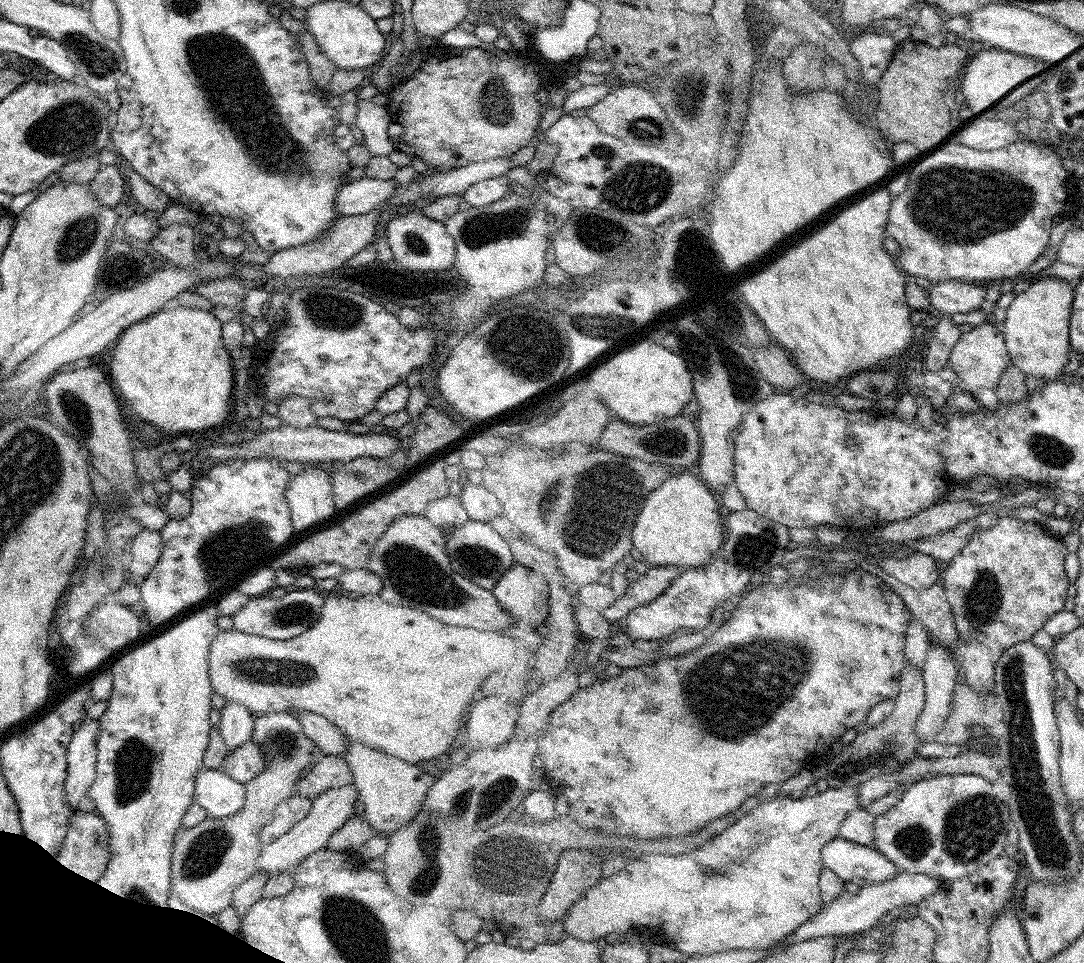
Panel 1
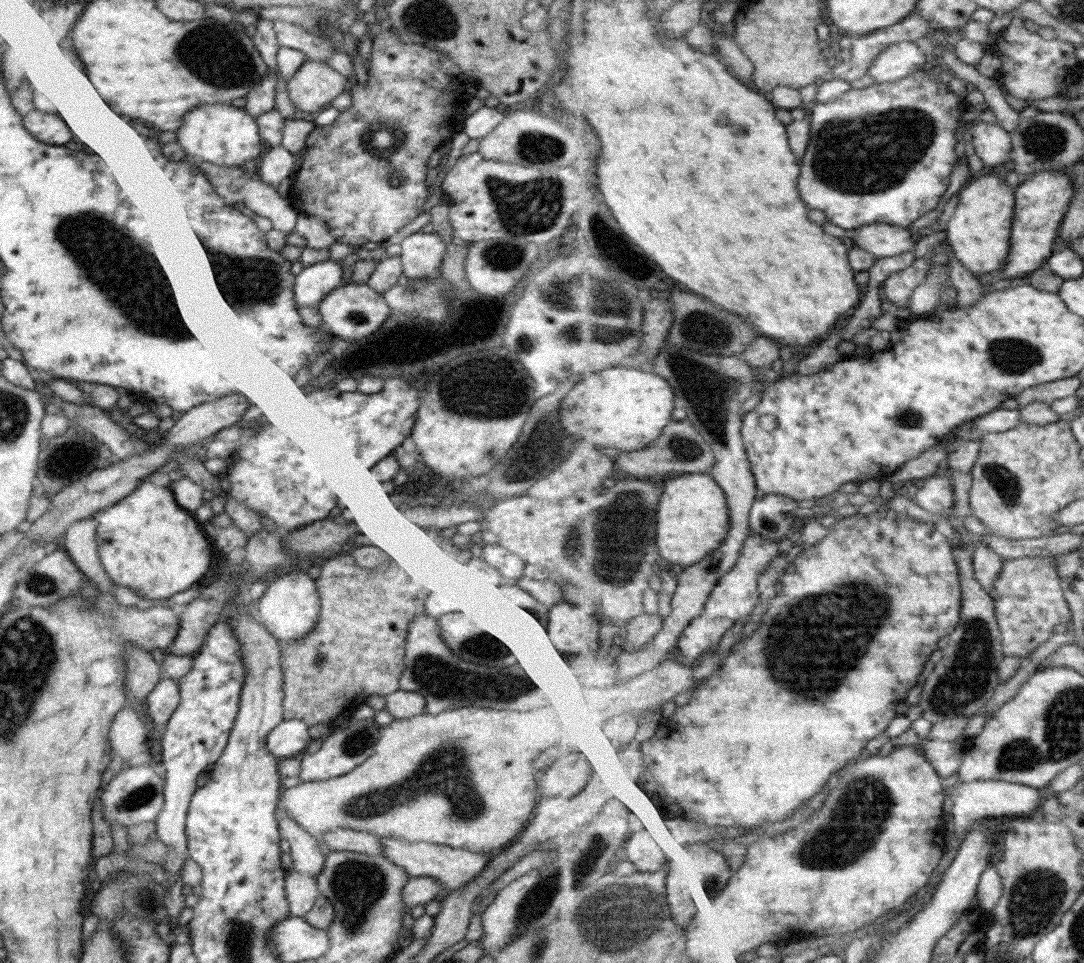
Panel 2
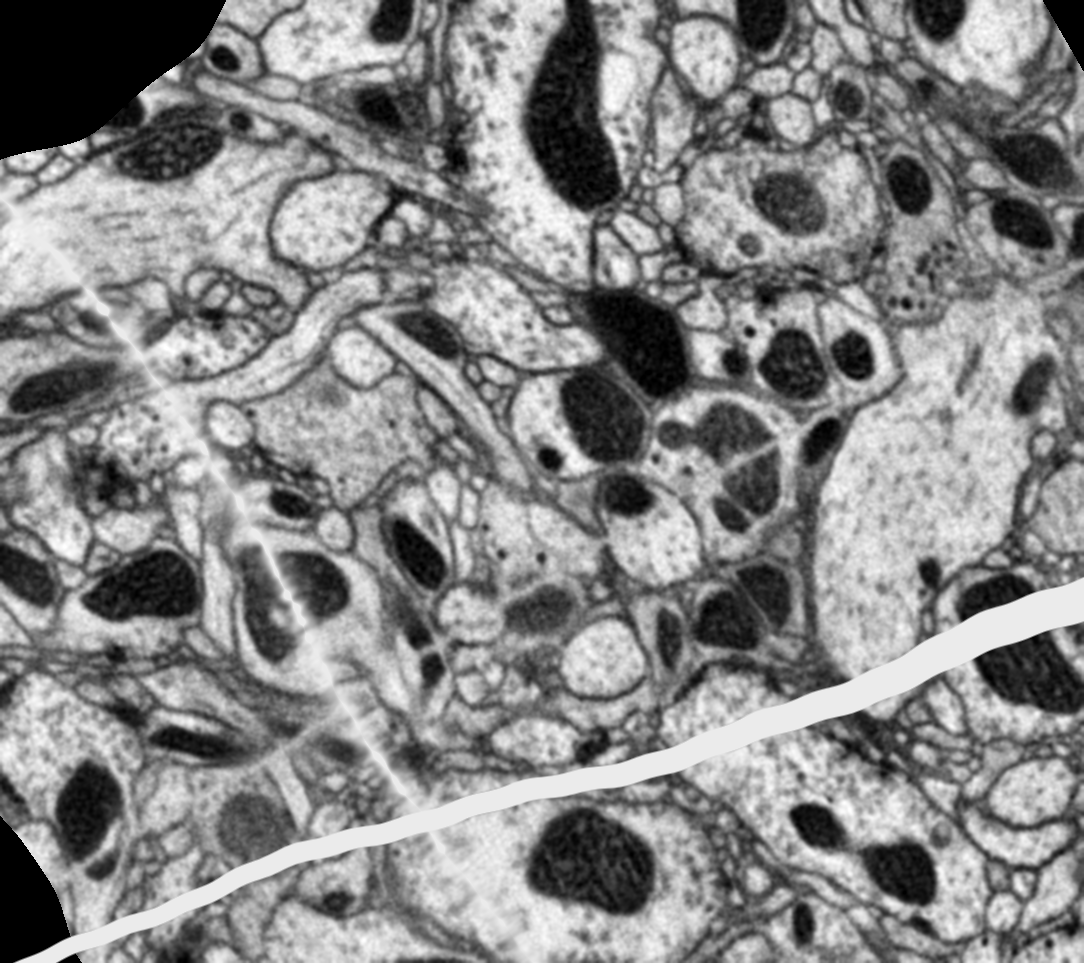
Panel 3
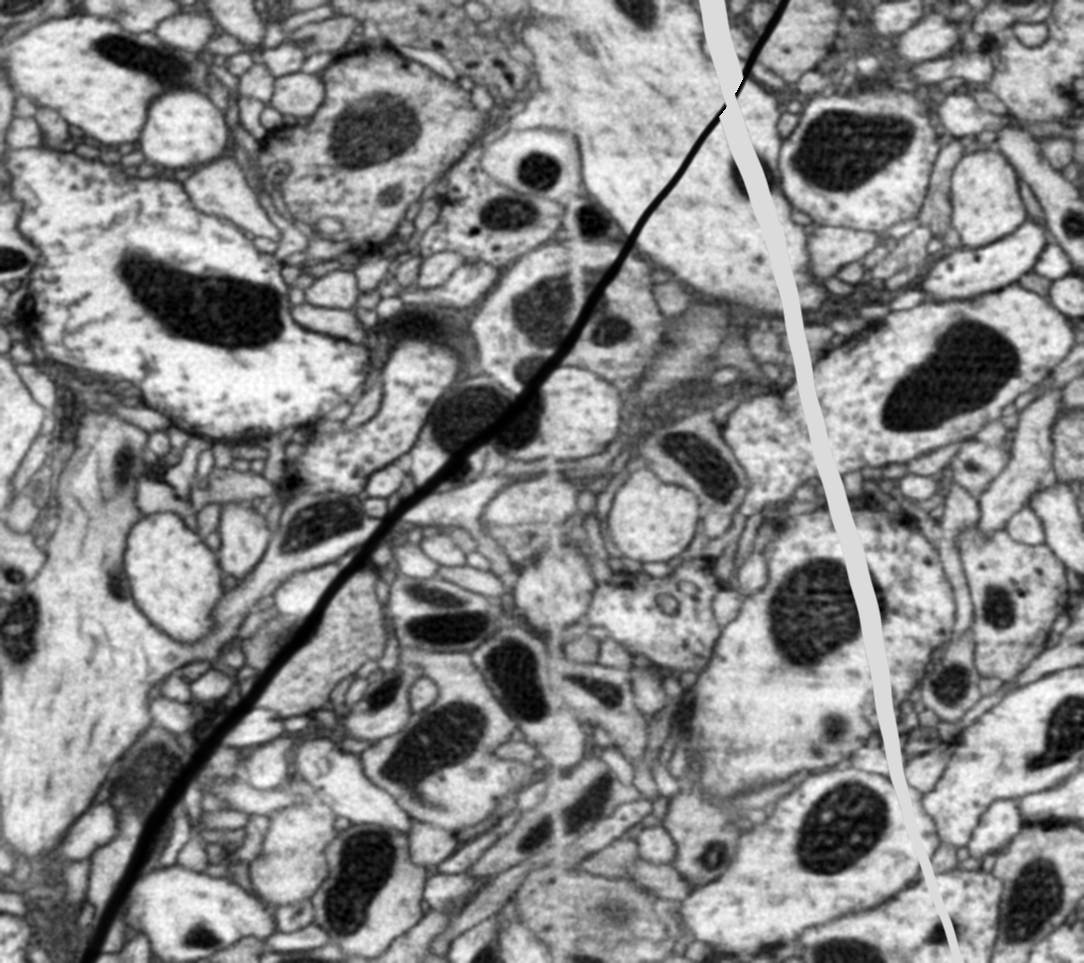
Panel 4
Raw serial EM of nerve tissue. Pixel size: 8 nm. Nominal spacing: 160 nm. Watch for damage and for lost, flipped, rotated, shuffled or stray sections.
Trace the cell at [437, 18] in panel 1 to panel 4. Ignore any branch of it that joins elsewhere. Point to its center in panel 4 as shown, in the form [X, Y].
[299, 95]

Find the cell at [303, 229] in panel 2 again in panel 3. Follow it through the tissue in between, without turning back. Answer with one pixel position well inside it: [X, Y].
[667, 203]

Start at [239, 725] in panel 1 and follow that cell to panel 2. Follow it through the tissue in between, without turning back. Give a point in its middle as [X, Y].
[306, 857]

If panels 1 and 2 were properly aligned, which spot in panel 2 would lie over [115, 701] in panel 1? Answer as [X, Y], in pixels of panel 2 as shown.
[200, 887]

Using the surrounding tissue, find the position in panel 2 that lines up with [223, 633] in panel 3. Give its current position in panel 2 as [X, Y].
[431, 855]

